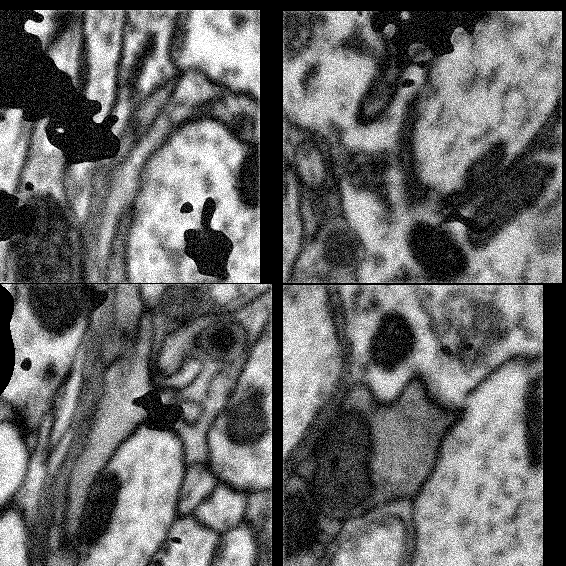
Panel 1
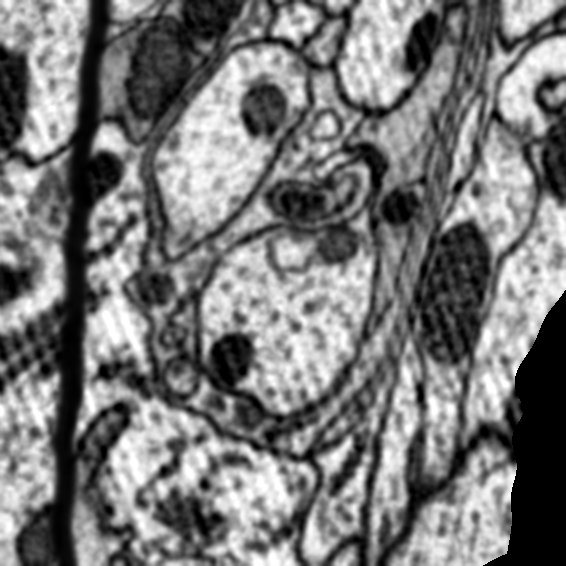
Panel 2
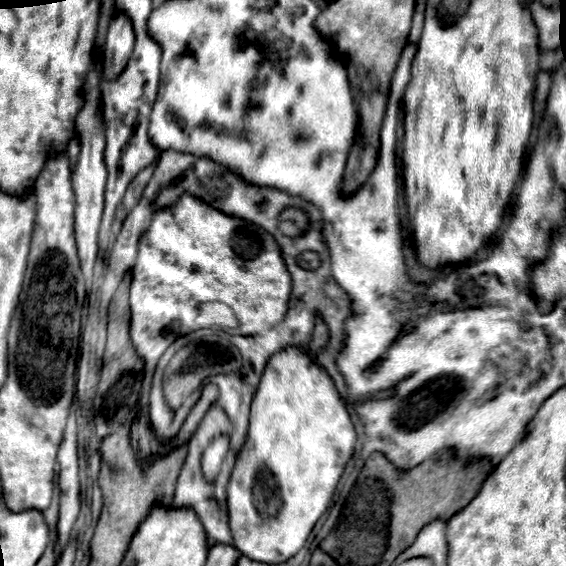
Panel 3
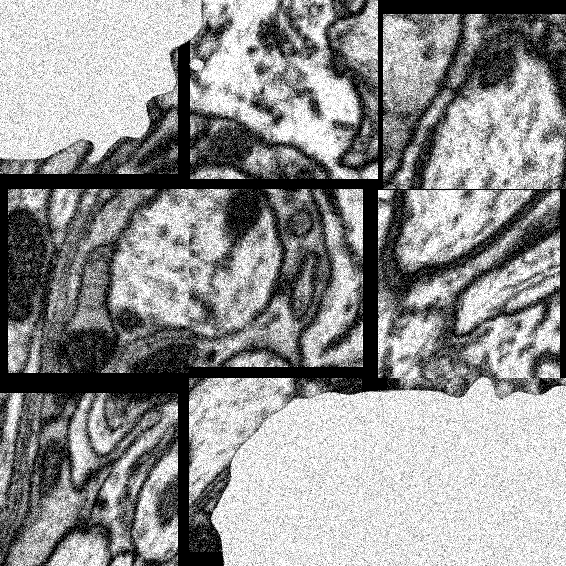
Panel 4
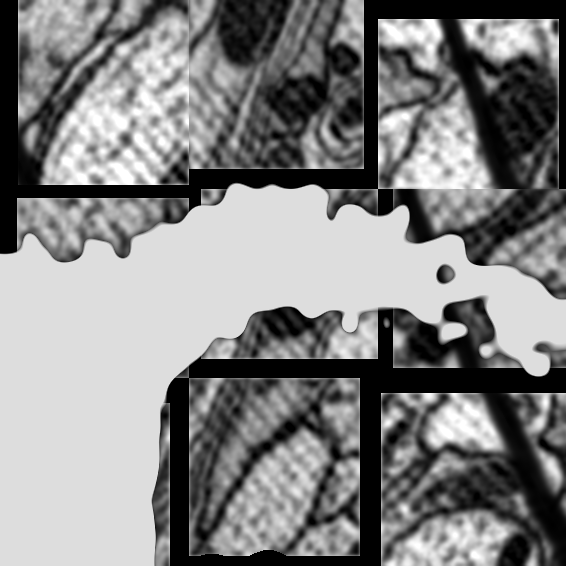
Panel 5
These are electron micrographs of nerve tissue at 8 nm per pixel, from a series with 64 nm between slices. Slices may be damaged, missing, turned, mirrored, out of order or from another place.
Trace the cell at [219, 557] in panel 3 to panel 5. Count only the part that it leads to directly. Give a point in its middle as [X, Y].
[349, 475]

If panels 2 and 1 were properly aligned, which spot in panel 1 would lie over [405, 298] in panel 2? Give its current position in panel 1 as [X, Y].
[93, 265]

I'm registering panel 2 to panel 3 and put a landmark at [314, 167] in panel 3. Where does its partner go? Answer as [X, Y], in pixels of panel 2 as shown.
[158, 421]

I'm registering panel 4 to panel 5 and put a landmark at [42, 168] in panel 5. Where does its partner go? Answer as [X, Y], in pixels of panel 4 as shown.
[401, 207]

